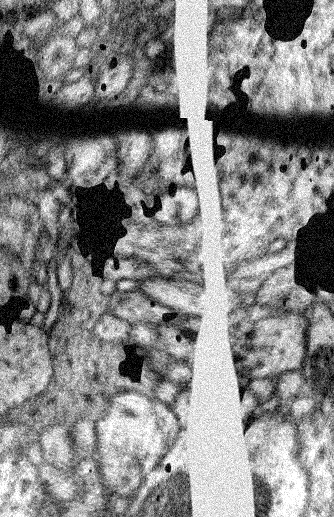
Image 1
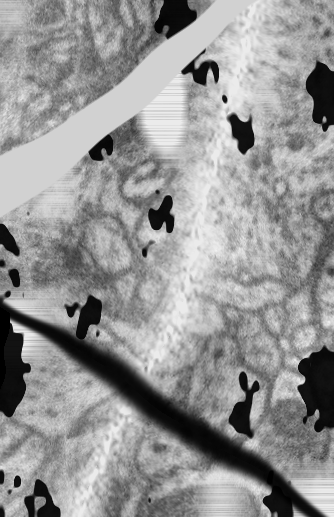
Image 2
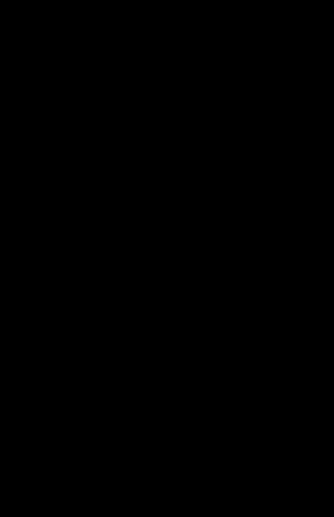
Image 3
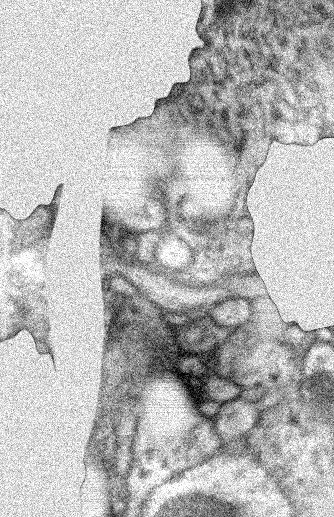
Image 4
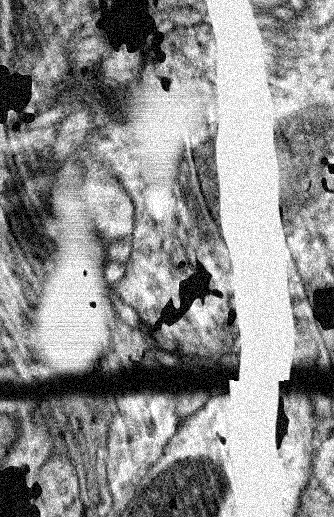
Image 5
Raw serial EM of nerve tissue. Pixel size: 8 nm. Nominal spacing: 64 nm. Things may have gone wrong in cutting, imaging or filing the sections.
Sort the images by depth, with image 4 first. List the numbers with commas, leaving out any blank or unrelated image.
4, 2, 1, 5

